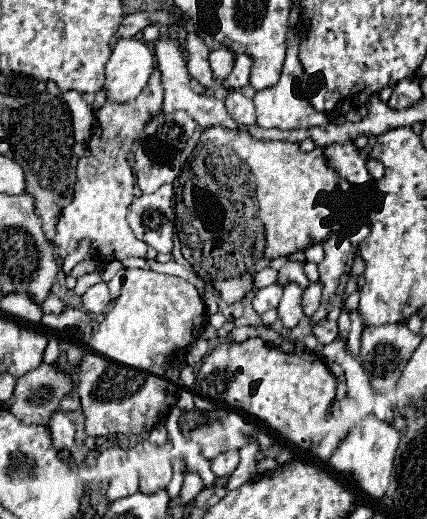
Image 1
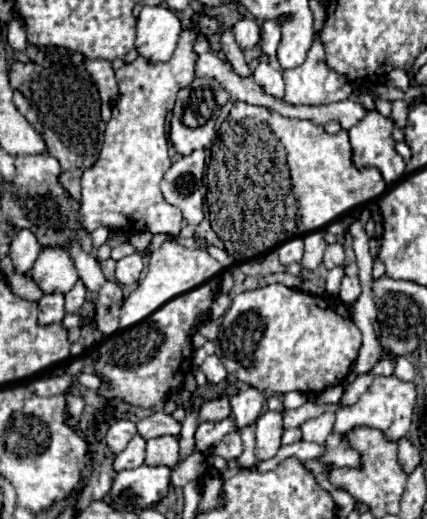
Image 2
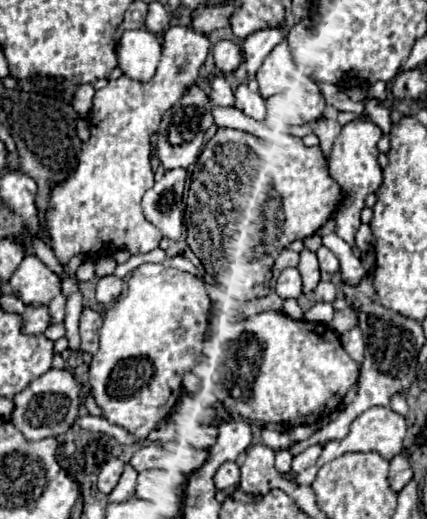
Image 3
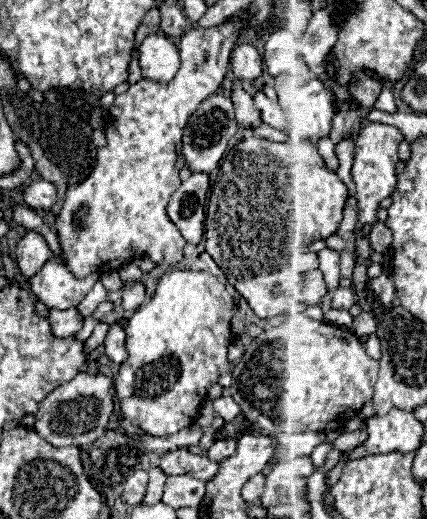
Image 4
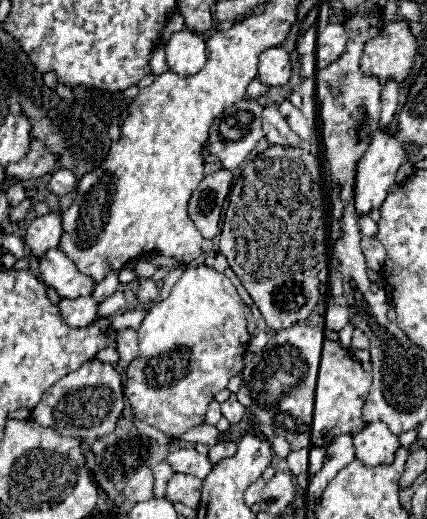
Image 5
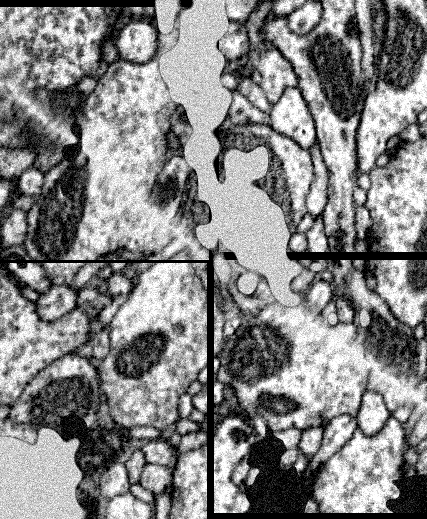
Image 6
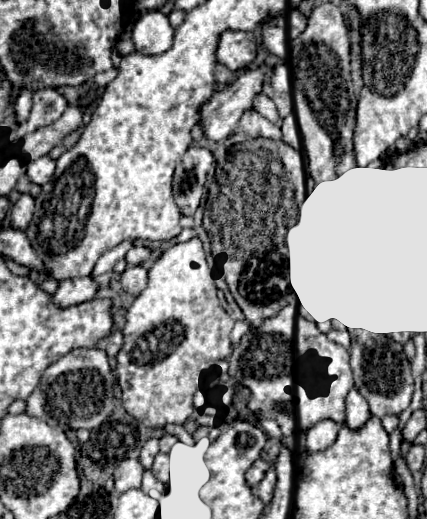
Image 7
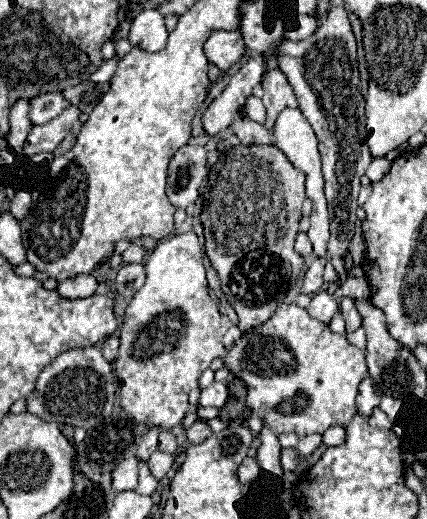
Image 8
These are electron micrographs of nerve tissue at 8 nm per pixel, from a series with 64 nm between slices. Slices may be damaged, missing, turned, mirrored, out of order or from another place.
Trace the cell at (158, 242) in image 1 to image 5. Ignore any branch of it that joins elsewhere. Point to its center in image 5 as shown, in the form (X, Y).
(206, 204)

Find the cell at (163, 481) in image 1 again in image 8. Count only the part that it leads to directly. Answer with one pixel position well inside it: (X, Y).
(160, 464)

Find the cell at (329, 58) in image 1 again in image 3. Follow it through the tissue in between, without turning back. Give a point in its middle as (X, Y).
(366, 20)

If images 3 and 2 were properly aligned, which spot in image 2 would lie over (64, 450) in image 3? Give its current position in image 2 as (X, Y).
(73, 407)

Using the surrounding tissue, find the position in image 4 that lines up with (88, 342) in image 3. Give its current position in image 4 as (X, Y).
(110, 352)

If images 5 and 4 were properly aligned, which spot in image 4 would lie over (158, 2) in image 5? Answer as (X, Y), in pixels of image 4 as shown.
(130, 4)

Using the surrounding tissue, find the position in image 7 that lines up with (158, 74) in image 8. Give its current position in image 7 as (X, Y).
(164, 74)

